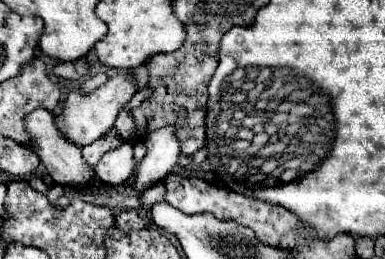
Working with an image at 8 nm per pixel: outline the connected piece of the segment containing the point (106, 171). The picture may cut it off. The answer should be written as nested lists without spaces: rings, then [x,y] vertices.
[[[125,140],[119,148],[113,148],[113,152],[107,152],[101,156],[101,160],[93,168],[95,178],[101,184],[107,186],[117,186],[129,182],[129,178],[135,172],[135,162],[133,162],[133,144]]]

